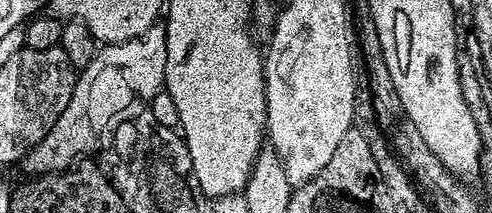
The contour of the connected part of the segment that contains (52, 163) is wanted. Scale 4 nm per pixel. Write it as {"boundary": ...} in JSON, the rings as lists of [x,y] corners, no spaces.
{"boundary":[[[156,22],[143,36],[131,40],[121,40],[118,44],[108,44],[99,47],[94,53],[90,64],[77,73],[72,98],[68,98],[68,106],[56,118],[56,122],[48,130],[46,137],[30,149],[24,157],[24,165],[34,176],[44,176],[51,172],[64,172],[75,162],[81,161],[89,152],[101,153],[103,149],[111,147],[117,129],[121,124],[128,125],[141,114],[149,105],[157,92],[163,91],[166,82],[166,37],[165,27]]]}

